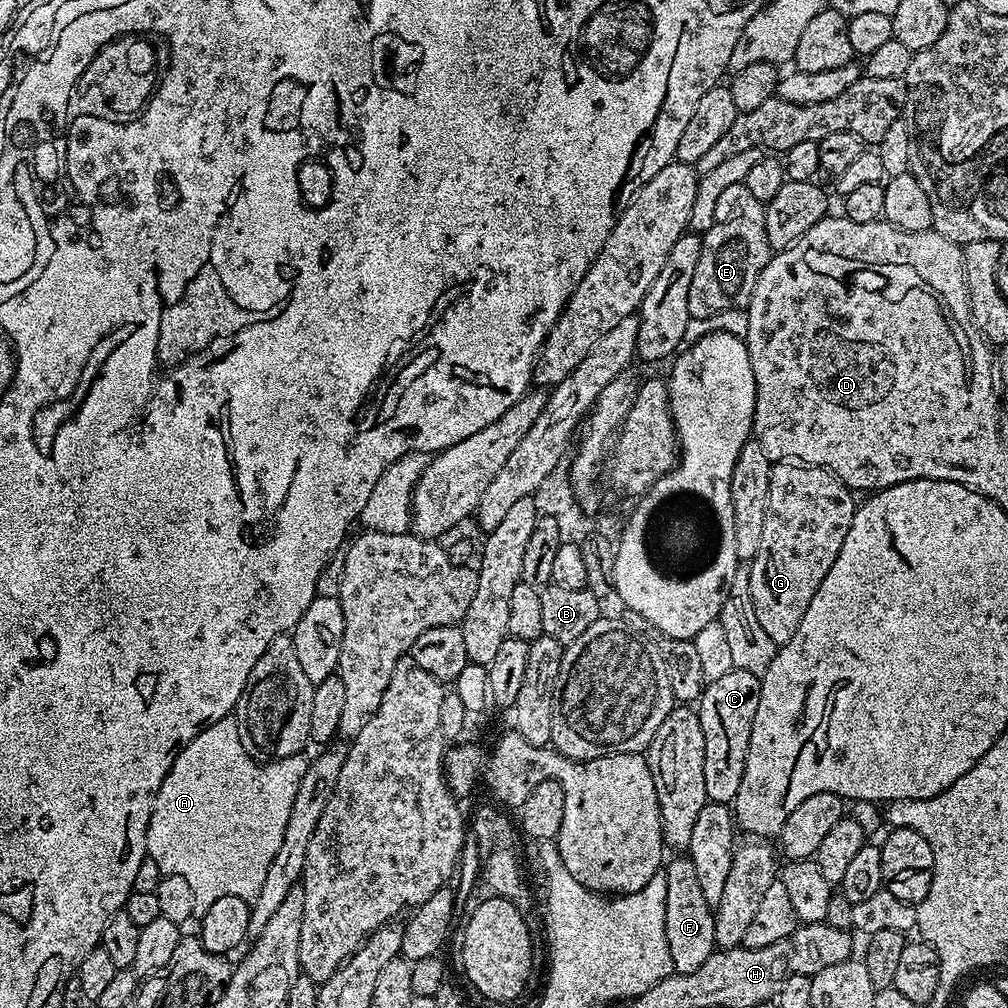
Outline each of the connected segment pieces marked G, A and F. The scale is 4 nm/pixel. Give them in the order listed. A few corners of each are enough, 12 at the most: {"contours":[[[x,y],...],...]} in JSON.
{"contours":[[[773,463],[750,561],[759,625],[794,638],[854,522],[827,468]],[[235,715],[174,758],[147,859],[194,913],[258,898],[306,774]],[[694,862],[666,874],[666,946],[675,971],[694,974],[717,951],[713,905]]]}

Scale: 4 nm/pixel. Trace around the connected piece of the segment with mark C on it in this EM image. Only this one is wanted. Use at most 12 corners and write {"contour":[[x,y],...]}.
{"contour":[[735,667],[708,682],[698,711],[706,794],[742,786],[760,677]]}

